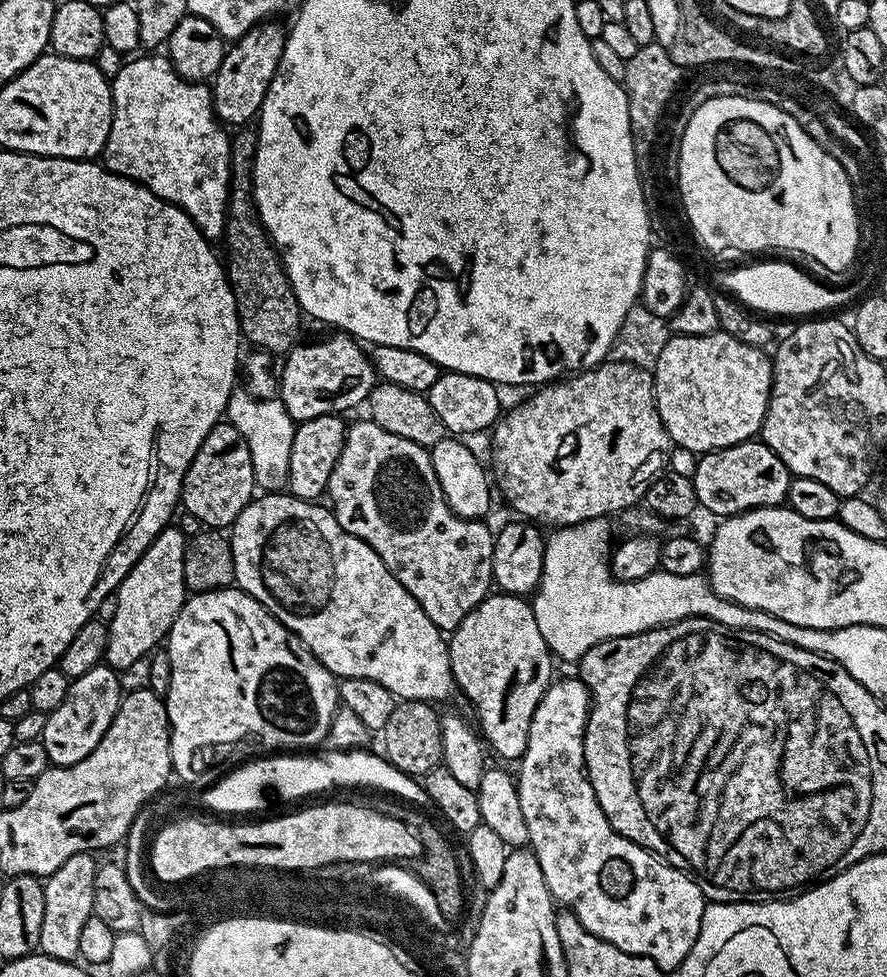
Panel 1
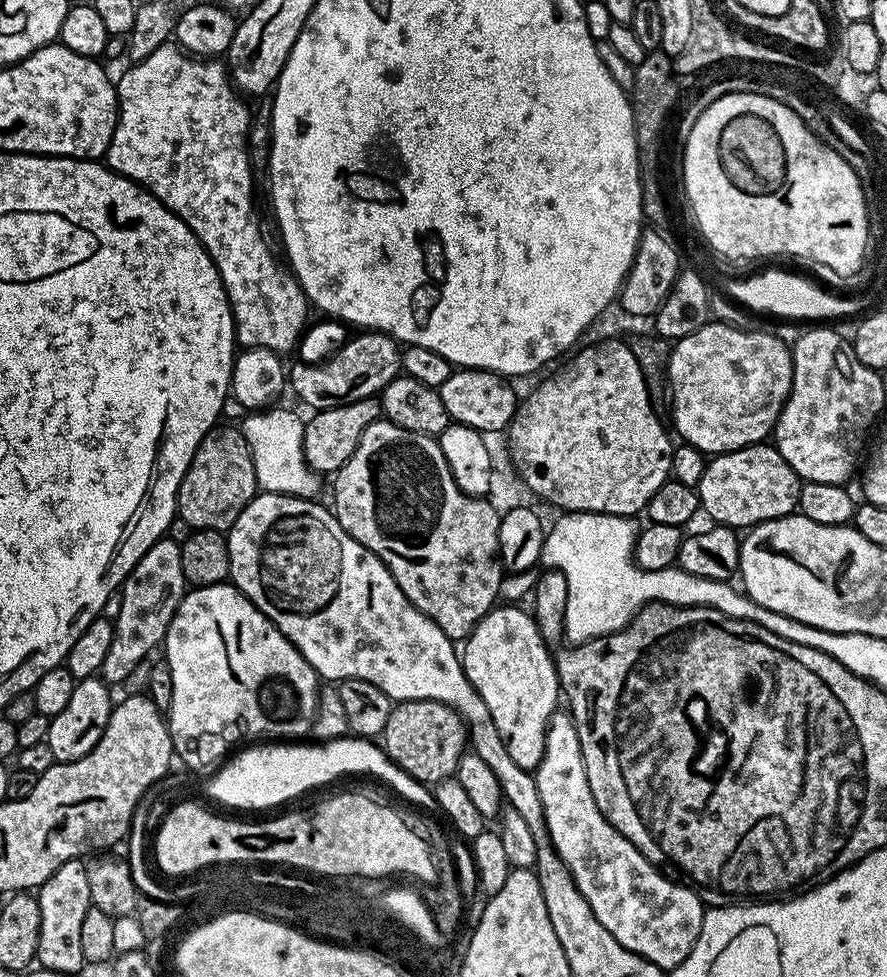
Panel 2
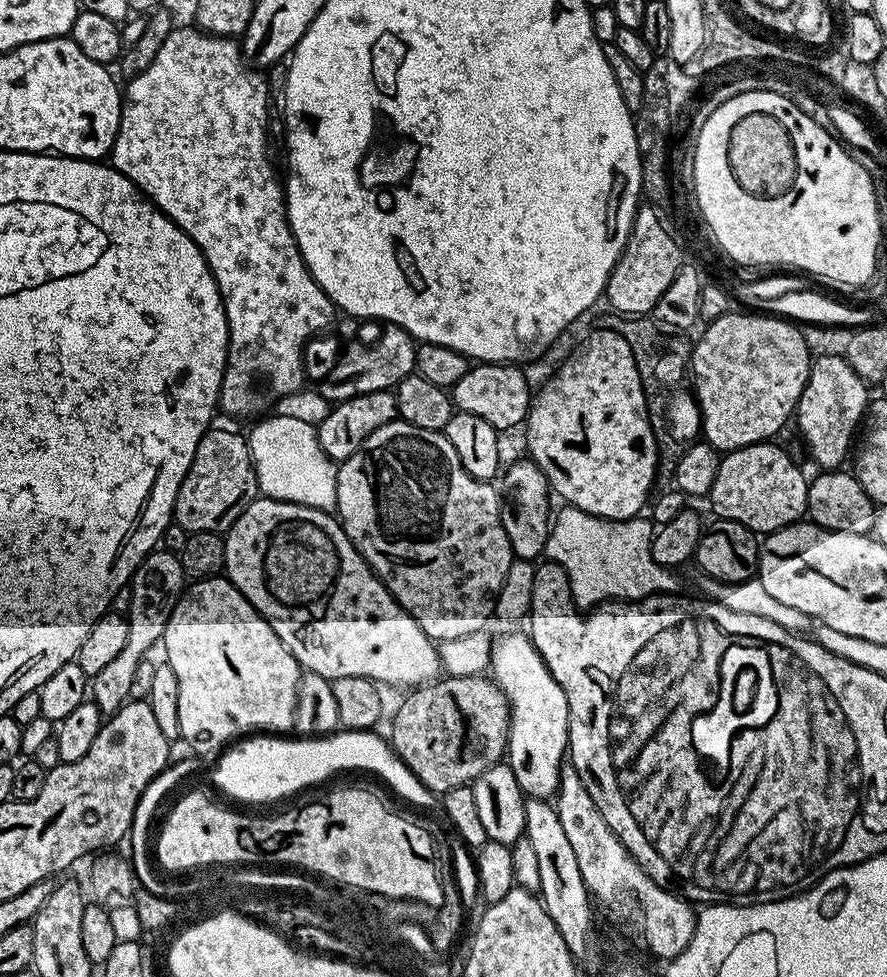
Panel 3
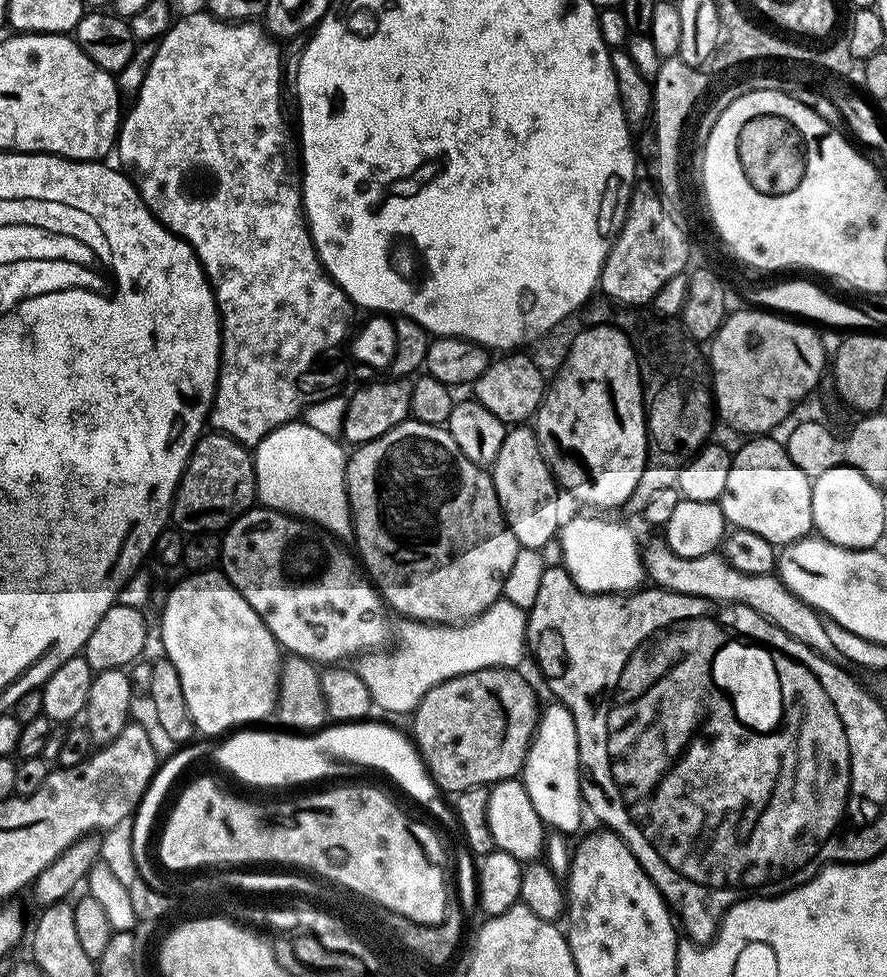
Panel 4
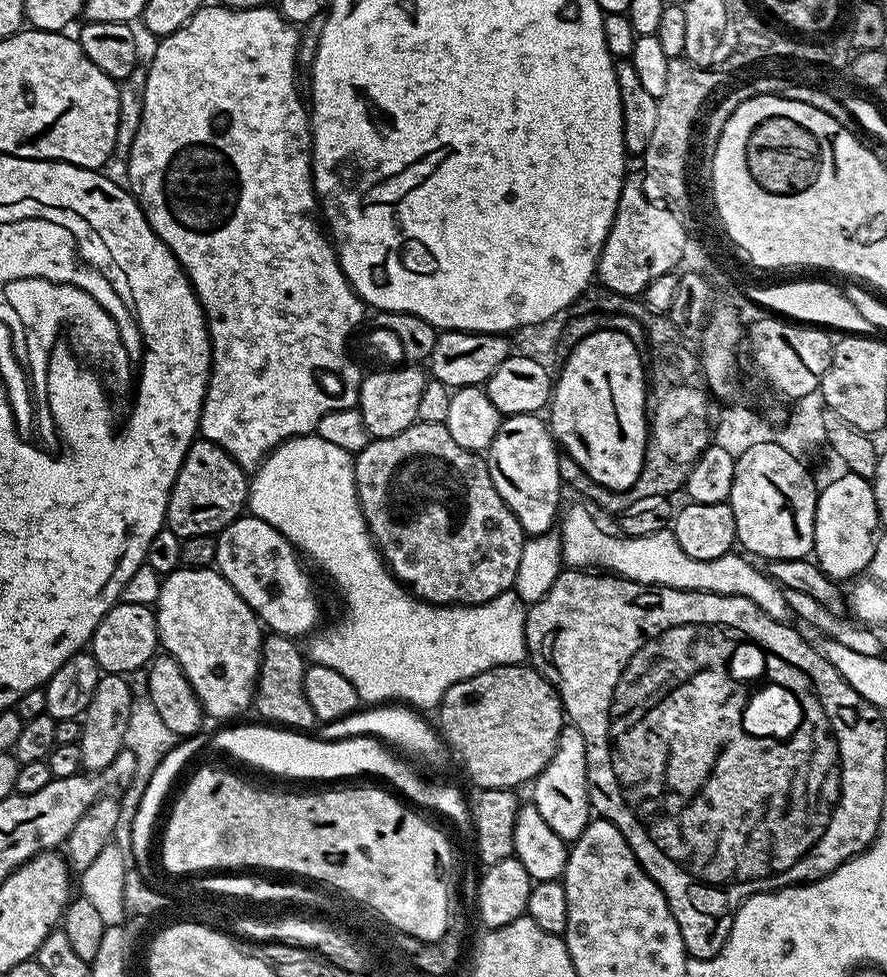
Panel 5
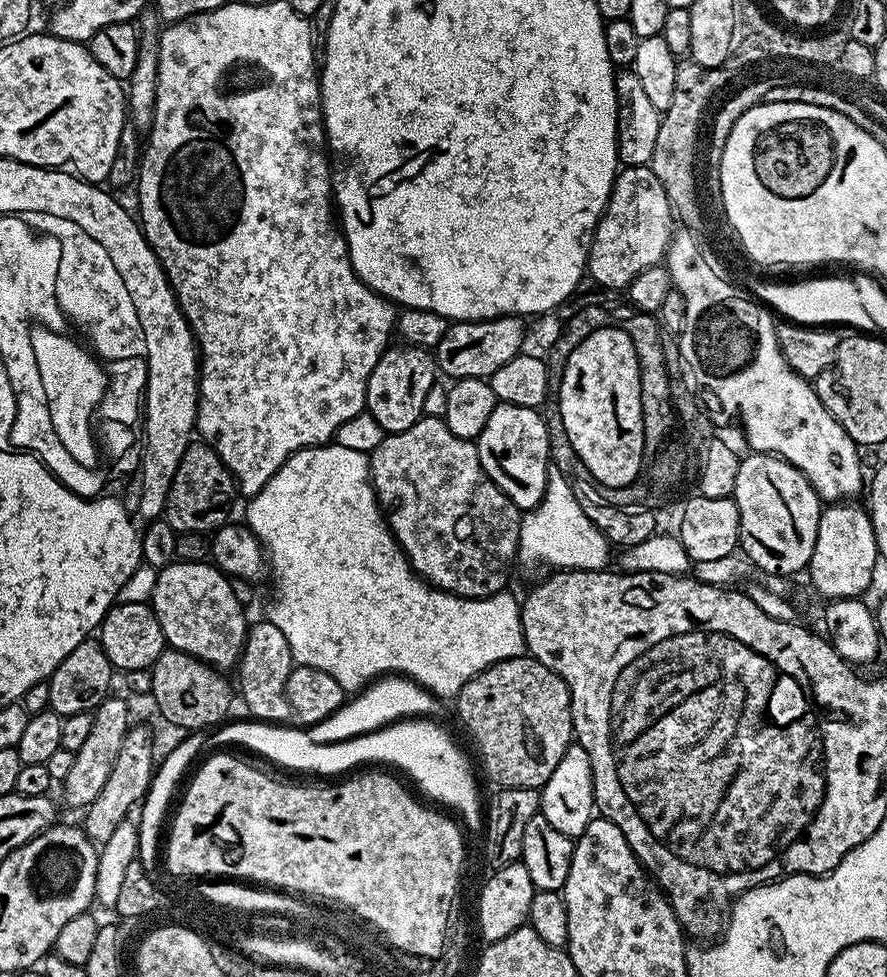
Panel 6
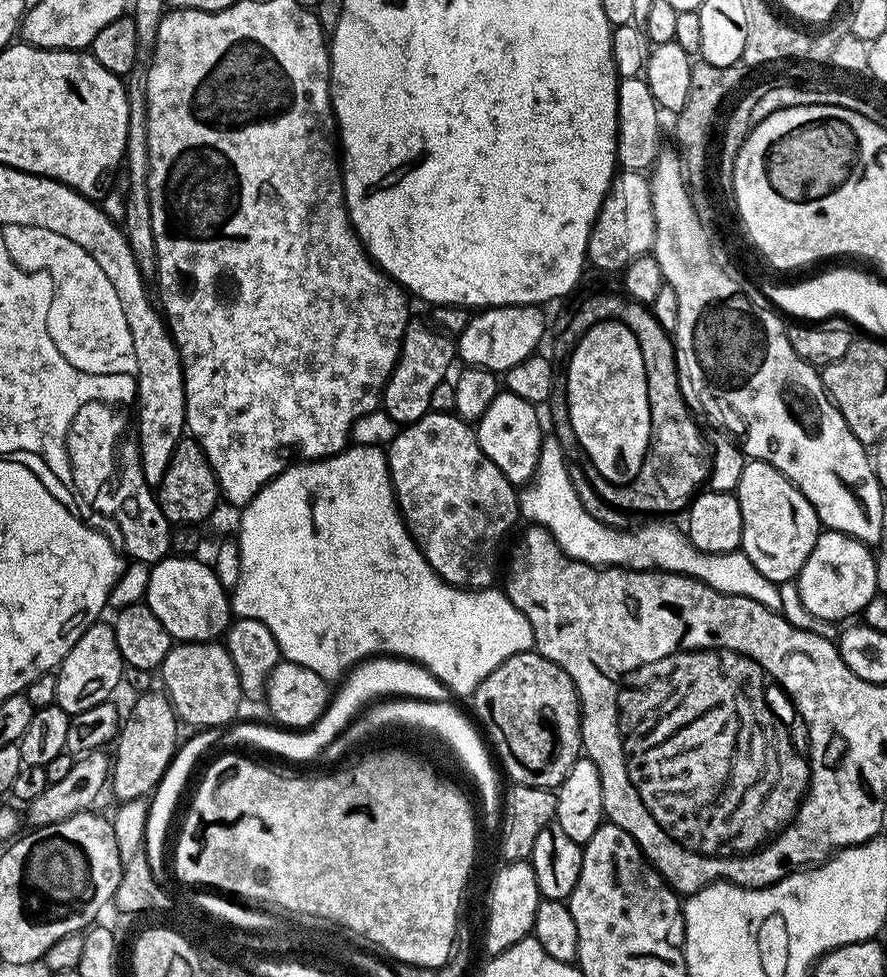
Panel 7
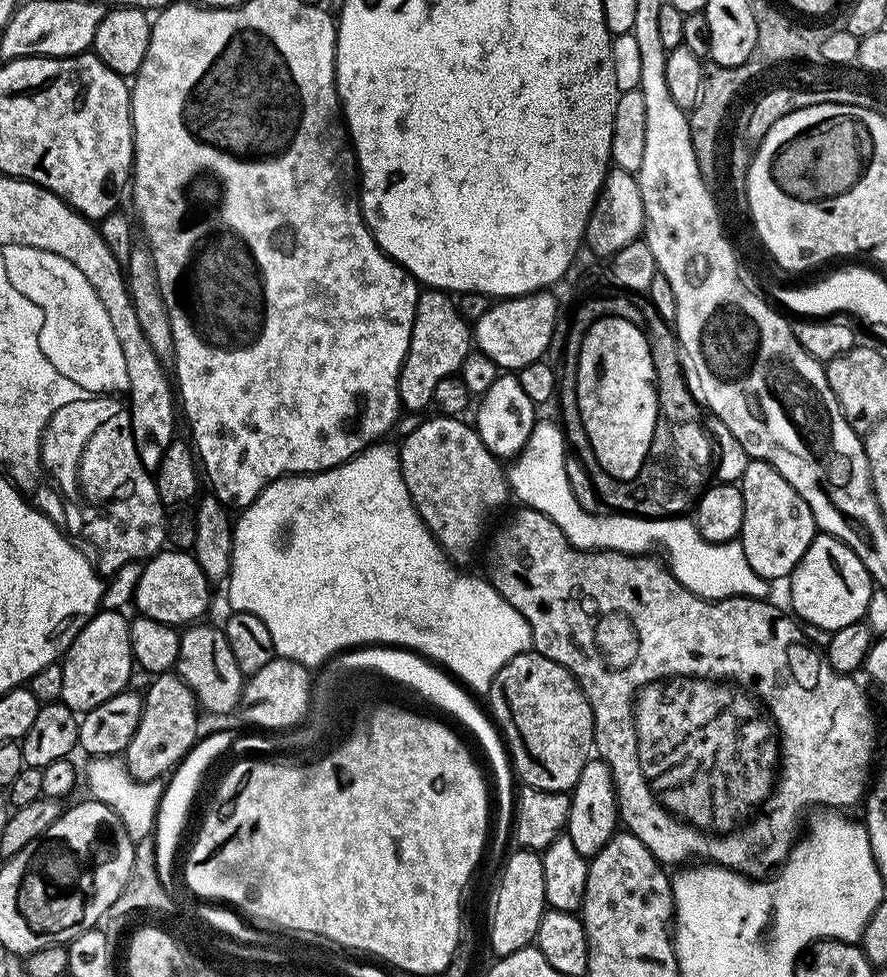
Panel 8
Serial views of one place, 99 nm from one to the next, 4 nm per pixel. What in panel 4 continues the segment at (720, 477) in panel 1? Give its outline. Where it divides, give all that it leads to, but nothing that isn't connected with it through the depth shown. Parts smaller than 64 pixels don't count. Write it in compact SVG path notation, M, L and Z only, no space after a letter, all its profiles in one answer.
M752 438L740 449L735 449L730 474L726 477L726 490L718 501L725 521L733 529L750 531L758 534L773 546L793 544L795 540L803 540L813 531L812 526L812 480L794 466L794 462L787 456L785 446L771 438Z

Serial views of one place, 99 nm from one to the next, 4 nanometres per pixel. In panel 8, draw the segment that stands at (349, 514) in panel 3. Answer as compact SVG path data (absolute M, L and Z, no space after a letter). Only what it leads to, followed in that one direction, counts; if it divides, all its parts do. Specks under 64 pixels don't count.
M432 414L432 417L421 419L420 425L409 436L403 437L399 445L402 478L406 482L406 490L410 490L412 505L418 510L422 522L430 530L430 534L439 542L448 559L457 566L468 566L492 515L510 500L510 489L506 468L503 463L482 442L467 419L454 416Z

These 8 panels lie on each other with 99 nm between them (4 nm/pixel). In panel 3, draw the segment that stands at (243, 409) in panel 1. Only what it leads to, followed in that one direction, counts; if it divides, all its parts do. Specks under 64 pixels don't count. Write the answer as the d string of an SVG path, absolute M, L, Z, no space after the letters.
M301 388L294 394L279 397L275 404L280 416L257 421L258 424L248 434L259 491L269 500L335 509L338 466L322 450L315 428L328 416L331 403L317 389Z

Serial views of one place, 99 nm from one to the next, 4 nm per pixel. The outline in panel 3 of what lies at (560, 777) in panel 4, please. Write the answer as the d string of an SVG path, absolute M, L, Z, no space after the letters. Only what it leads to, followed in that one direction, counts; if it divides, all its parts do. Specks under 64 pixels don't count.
M512 632L492 644L490 676L508 700L506 763L514 770L518 786L528 798L555 797L560 787L560 769L565 767L568 751L568 703L562 686L548 673L531 639L520 632Z

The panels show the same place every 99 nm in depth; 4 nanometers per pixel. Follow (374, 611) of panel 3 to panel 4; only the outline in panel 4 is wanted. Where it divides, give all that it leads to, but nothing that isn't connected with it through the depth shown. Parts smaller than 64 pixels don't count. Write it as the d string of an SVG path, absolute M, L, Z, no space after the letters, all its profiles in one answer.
M253 506L228 525L220 545L223 575L238 589L242 598L250 602L281 649L306 658L317 666L336 666L347 661L344 660L347 656L356 658L363 653L383 649L384 639L390 636L390 624L388 628L384 621L386 608L380 593L367 579L356 577L357 561L353 557L352 561L340 544L343 543L339 539L301 517Z

